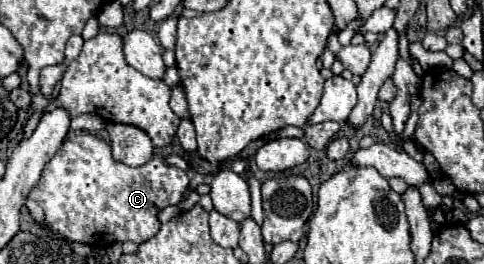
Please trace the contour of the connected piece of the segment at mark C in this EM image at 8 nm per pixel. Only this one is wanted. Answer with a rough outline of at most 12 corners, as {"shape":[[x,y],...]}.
{"shape":[[80,131],[28,197],[52,239],[138,245],[178,205],[186,171],[114,161]]}

